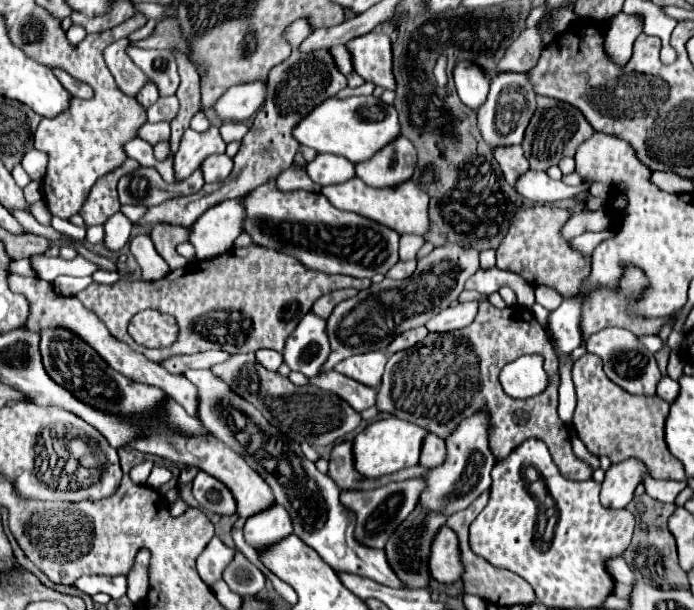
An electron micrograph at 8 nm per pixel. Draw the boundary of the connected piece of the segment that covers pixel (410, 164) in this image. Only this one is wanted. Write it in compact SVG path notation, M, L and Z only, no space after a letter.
M404 136L382 148L378 156L356 164L356 176L372 188L396 188L410 180L414 170L416 150Z

